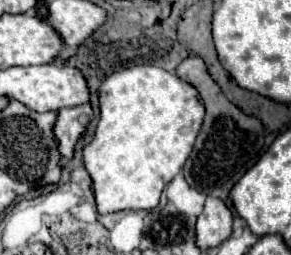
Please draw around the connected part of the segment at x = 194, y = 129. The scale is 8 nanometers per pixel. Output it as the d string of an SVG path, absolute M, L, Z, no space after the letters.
M141 64L111 74L99 88L99 100L101 118L95 130L95 138L89 146L83 148L83 160L87 172L93 178L99 214L157 208L163 188L181 172L203 124L205 106L197 88L181 80L175 72L167 72L151 64Z

